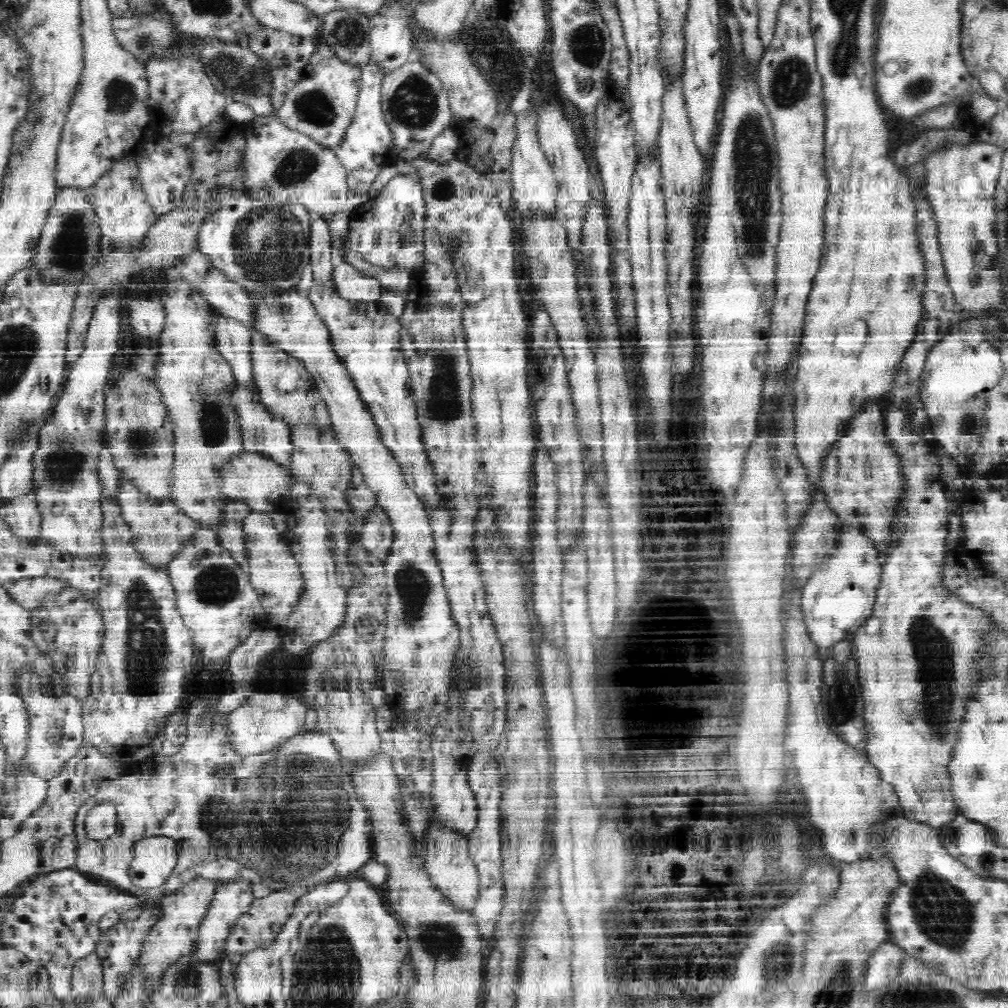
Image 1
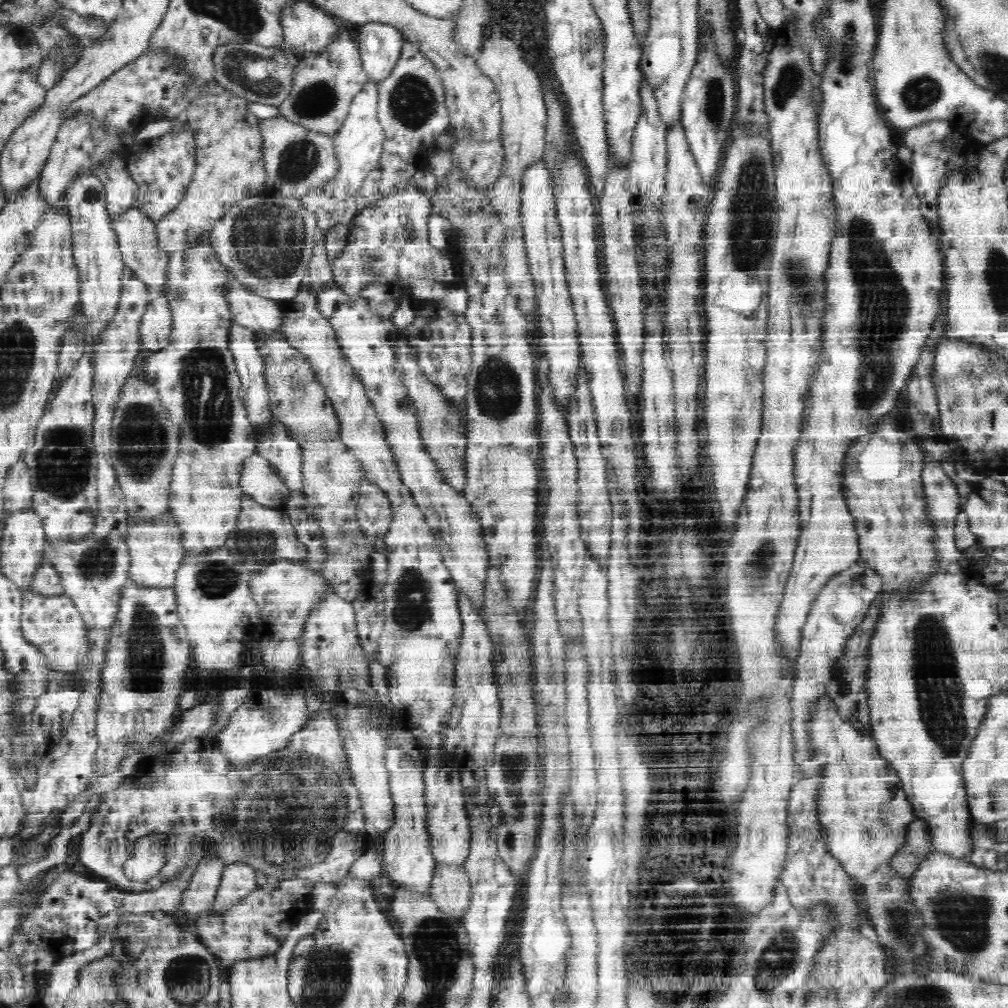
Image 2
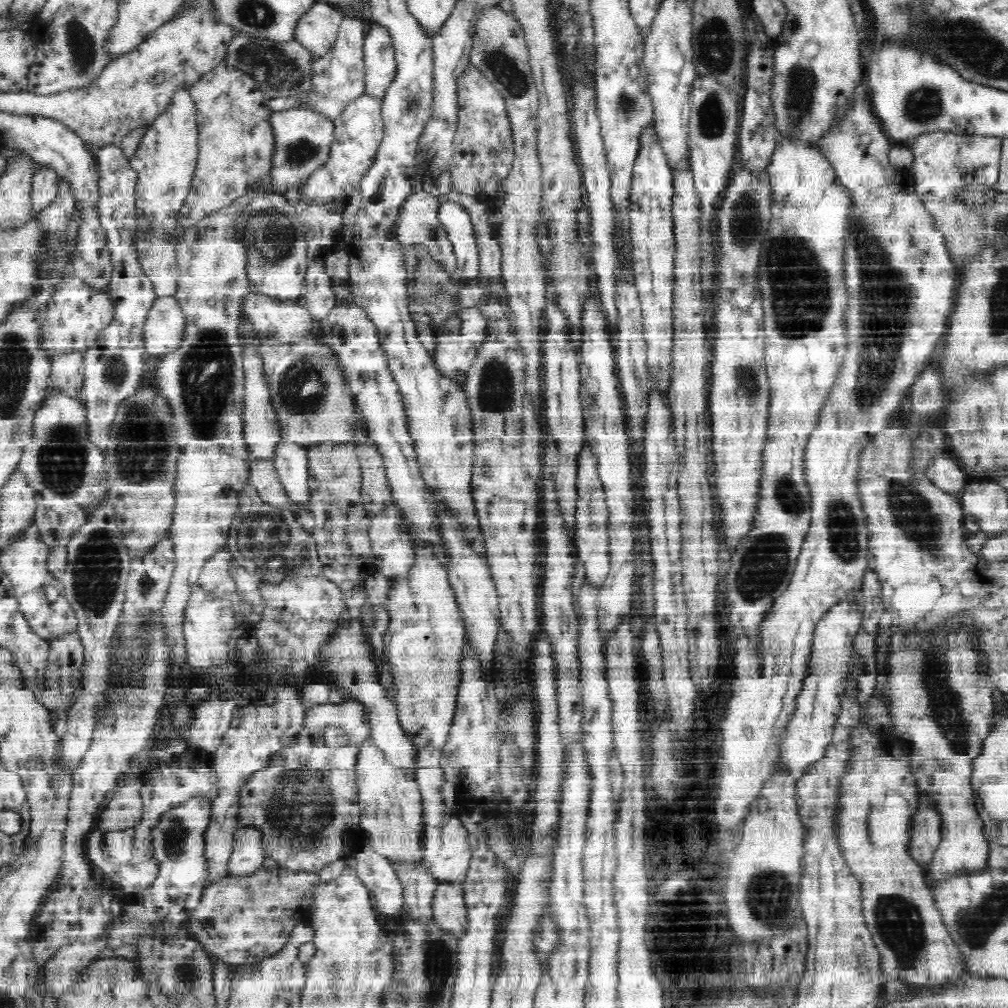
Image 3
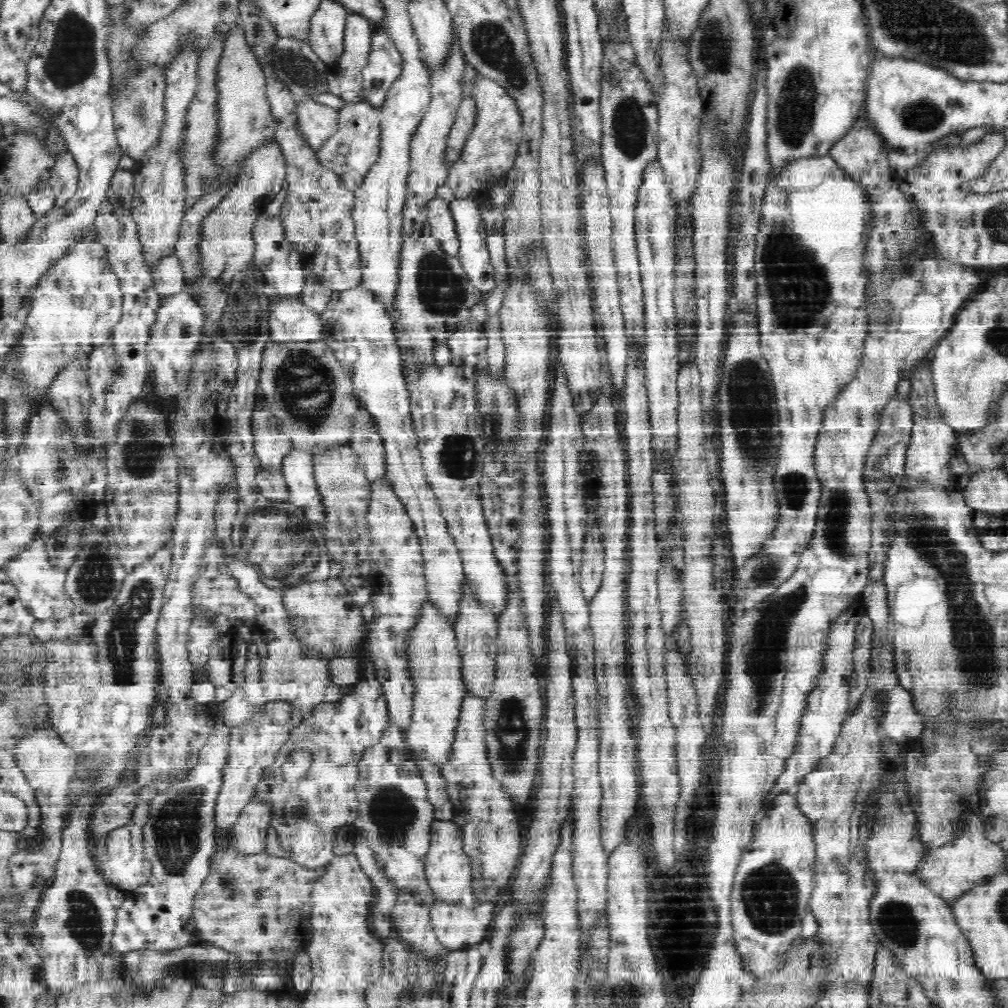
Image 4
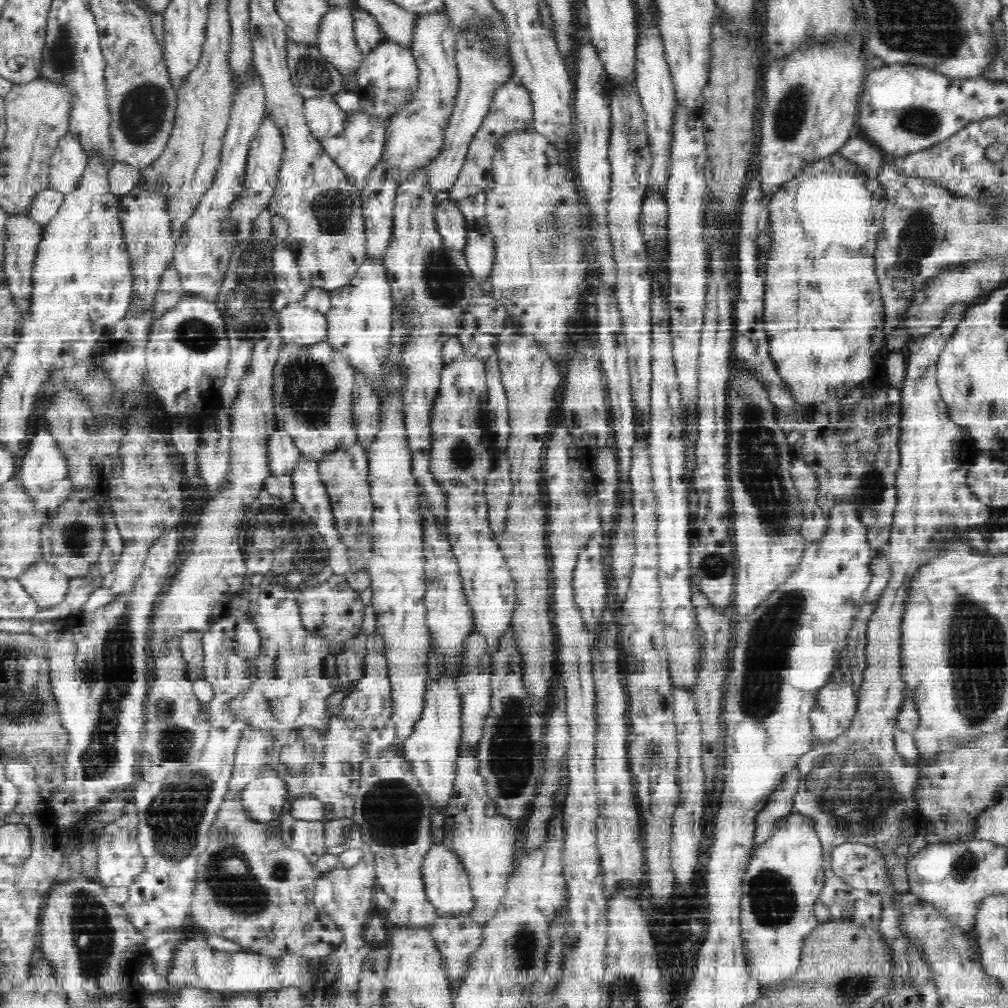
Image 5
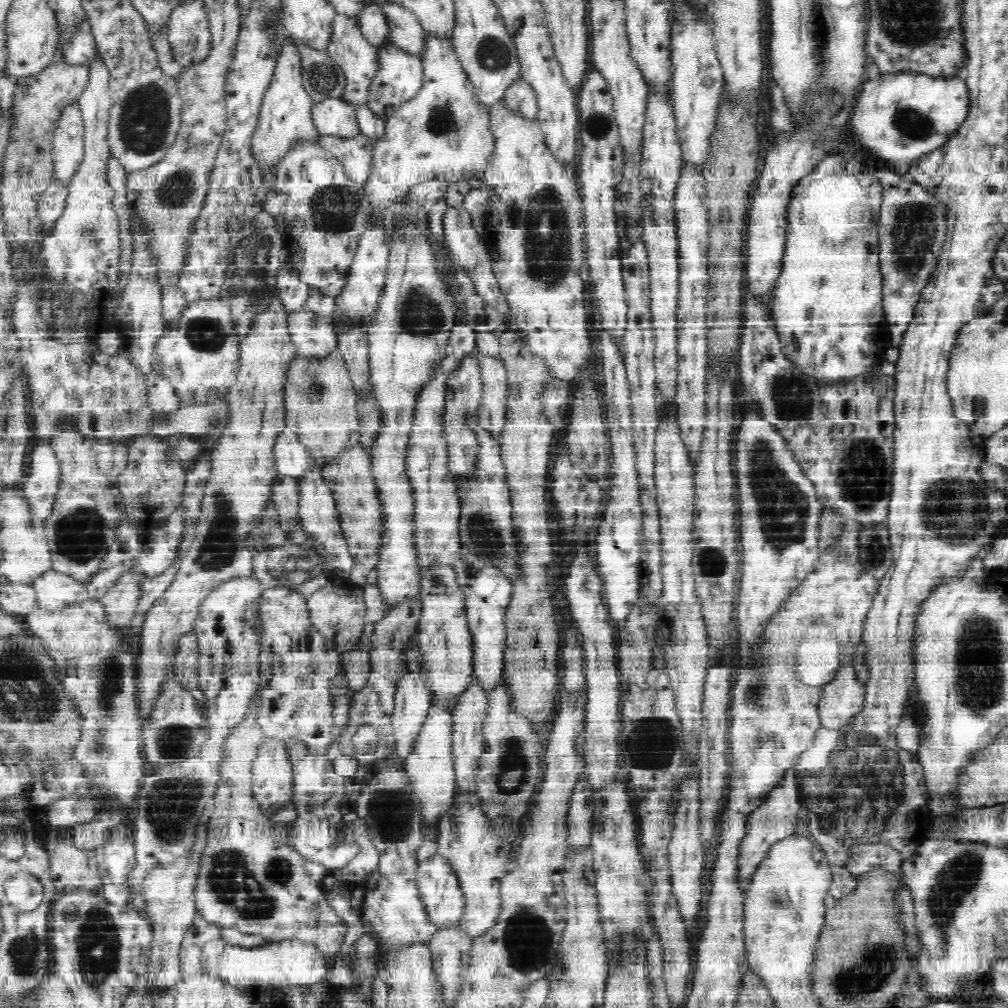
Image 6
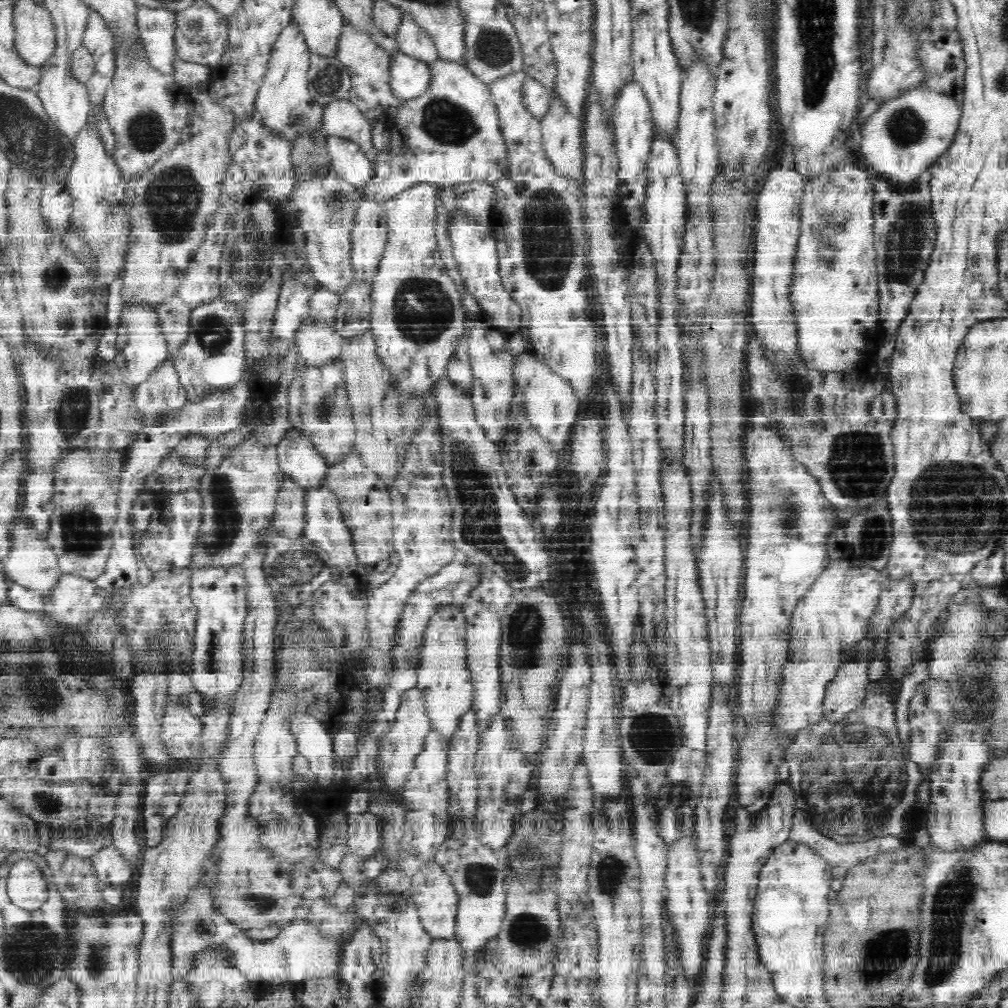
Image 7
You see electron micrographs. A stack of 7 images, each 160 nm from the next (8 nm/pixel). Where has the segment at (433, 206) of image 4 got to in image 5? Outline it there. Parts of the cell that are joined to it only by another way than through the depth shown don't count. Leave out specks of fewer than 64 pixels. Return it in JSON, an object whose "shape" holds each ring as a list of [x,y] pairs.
{"shape":[[[450,200],[440,203],[435,209],[435,219],[438,232],[443,236],[443,243],[449,248],[463,251],[468,242],[468,221],[457,202]]]}

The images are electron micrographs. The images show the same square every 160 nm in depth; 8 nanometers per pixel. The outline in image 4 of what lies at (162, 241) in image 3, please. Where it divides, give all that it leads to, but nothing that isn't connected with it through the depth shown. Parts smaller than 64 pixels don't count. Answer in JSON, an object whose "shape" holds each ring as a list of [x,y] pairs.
{"shape":[[[175,254],[159,260],[152,275],[156,292],[160,295],[160,304],[170,295],[186,292],[182,267],[180,267],[180,261]]]}

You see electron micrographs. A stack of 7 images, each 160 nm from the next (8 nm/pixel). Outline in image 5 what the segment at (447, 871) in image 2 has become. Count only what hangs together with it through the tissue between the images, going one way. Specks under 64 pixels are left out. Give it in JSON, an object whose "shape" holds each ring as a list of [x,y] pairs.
{"shape":[[[468,915],[437,918],[431,935],[444,965],[444,975],[458,985],[468,972],[474,950],[480,946],[482,927]]]}

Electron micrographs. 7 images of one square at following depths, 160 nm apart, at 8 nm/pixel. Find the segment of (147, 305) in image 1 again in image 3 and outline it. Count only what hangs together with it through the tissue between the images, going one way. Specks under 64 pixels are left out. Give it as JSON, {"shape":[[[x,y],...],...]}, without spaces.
{"shape":[[[175,295],[155,300],[144,327],[144,346],[148,354],[160,360],[177,351],[183,343],[187,325],[186,315]]]}

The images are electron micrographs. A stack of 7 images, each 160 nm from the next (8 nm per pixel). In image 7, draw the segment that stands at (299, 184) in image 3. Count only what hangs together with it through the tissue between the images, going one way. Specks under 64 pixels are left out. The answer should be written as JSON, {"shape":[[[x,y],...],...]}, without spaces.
{"shape":[[[346,99],[332,102],[323,109],[322,129],[328,135],[342,137],[356,143],[373,169],[373,164],[379,155],[379,150],[373,143],[374,122],[368,120],[354,104]]]}

